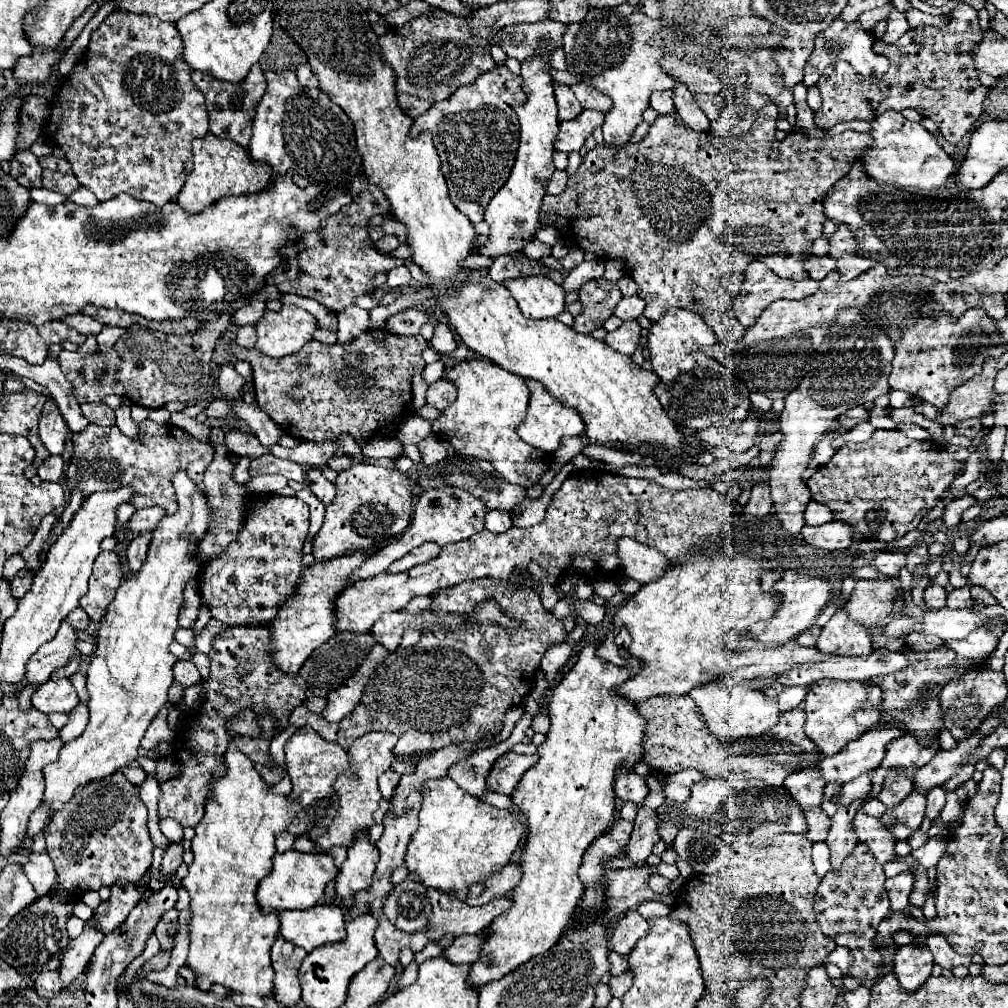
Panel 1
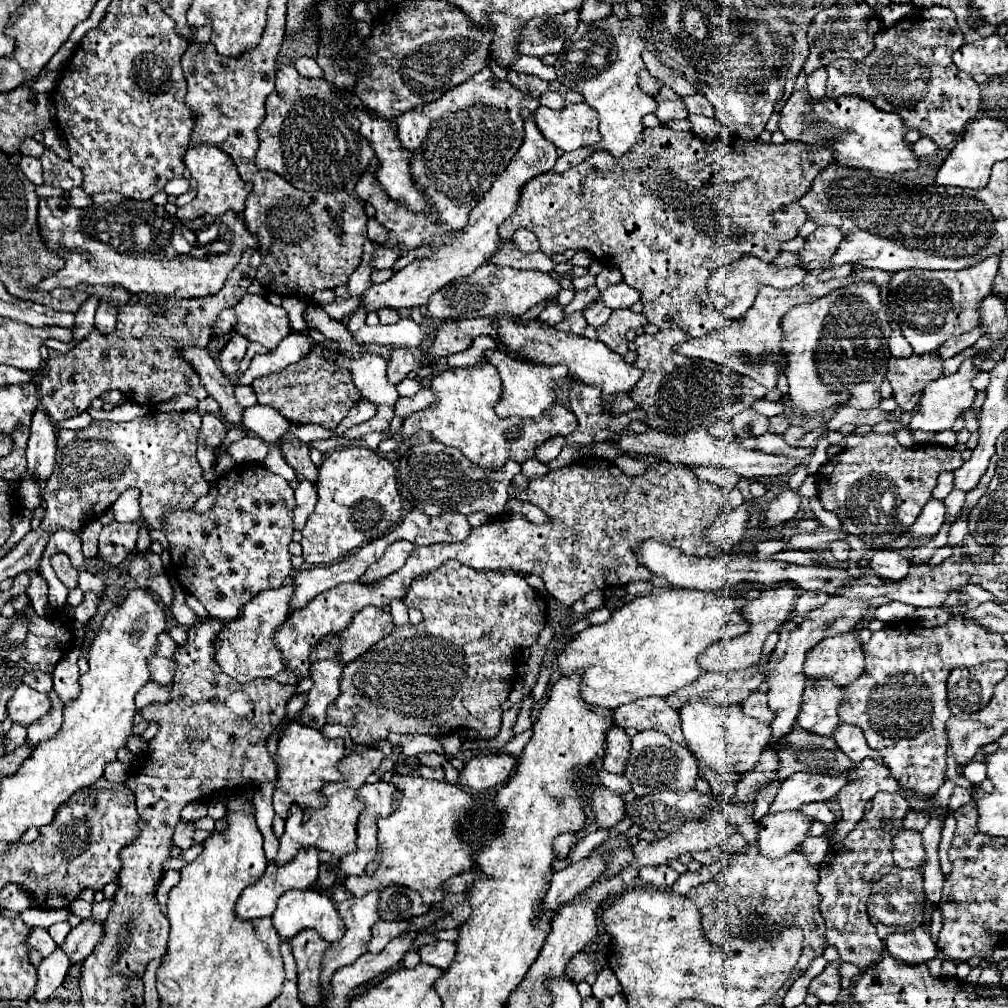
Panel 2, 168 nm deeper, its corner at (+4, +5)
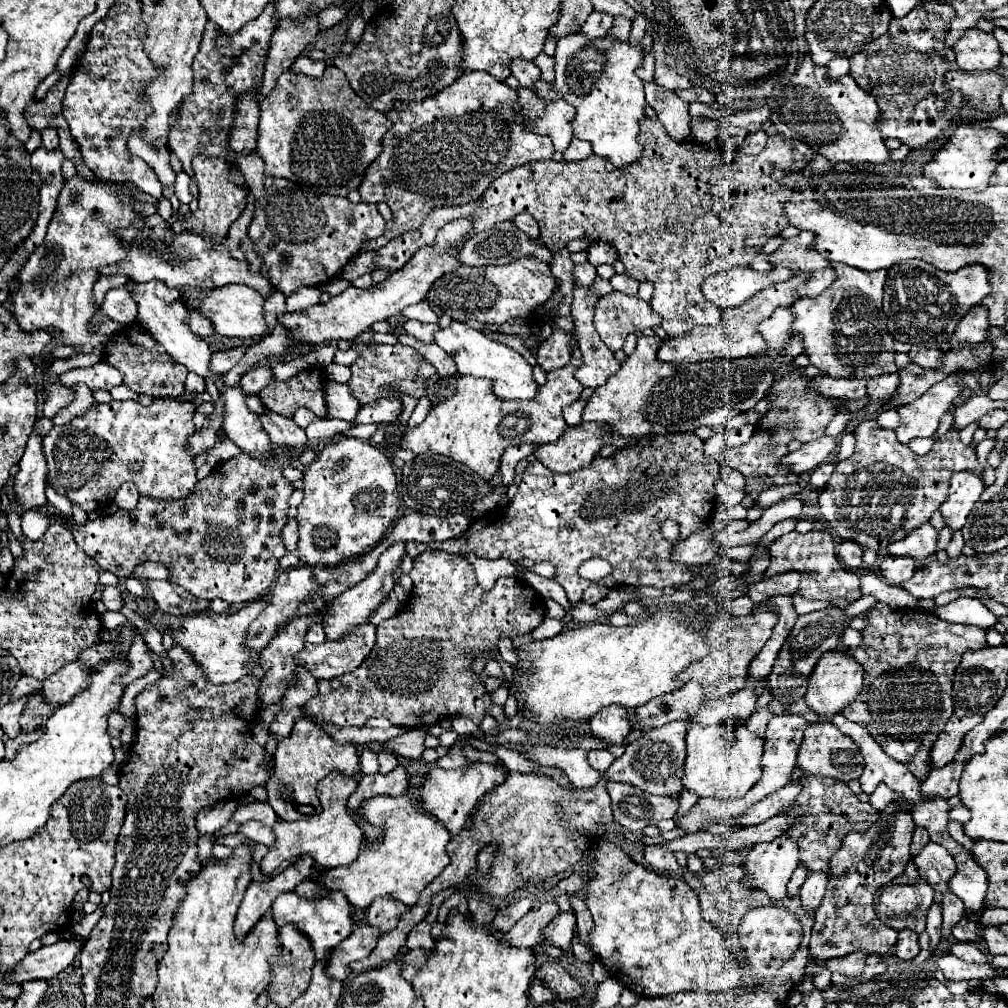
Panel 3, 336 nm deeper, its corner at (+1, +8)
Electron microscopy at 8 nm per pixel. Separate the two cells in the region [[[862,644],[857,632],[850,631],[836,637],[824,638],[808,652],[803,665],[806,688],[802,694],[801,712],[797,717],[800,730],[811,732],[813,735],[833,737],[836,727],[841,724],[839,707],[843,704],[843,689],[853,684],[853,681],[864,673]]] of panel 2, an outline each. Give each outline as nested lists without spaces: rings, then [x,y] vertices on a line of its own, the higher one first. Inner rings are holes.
[[[856,631],[821,640],[804,662],[804,676],[811,683],[828,680],[836,687],[853,684],[864,673],[865,658],[862,642]]]
[[[828,680],[805,683],[801,712],[797,717],[799,729],[813,735],[833,737],[836,727],[841,724],[839,707],[843,704],[843,688]]]

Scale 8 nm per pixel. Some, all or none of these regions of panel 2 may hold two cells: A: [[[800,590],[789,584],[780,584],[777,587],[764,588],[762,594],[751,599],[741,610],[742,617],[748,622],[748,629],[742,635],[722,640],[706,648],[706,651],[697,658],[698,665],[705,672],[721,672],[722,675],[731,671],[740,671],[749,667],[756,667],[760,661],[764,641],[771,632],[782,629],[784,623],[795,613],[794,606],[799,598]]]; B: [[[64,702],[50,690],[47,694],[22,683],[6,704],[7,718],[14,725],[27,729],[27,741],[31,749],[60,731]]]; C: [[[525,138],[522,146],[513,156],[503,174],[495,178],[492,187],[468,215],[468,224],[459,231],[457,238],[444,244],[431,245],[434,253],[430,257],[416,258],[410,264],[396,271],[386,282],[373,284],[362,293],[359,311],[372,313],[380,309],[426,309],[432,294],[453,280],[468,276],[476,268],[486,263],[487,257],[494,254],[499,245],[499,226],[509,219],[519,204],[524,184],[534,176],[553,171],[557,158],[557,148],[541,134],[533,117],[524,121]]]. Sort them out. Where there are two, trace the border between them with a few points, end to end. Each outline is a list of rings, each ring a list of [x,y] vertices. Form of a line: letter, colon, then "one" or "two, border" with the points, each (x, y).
A: one
B: two, border (47, 694), (50, 707), (27, 729)
C: one

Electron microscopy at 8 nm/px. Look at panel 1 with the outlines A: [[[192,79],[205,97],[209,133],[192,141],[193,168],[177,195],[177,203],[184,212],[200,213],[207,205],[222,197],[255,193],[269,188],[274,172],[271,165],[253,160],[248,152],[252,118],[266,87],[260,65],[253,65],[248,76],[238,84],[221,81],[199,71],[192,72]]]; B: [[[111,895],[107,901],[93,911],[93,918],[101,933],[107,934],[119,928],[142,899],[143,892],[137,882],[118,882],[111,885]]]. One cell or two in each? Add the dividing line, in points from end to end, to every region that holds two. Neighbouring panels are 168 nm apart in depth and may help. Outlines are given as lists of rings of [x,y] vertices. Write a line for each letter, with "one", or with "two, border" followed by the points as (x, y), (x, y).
A: two, border (209, 132), (231, 139), (239, 143), (247, 151)
B: one

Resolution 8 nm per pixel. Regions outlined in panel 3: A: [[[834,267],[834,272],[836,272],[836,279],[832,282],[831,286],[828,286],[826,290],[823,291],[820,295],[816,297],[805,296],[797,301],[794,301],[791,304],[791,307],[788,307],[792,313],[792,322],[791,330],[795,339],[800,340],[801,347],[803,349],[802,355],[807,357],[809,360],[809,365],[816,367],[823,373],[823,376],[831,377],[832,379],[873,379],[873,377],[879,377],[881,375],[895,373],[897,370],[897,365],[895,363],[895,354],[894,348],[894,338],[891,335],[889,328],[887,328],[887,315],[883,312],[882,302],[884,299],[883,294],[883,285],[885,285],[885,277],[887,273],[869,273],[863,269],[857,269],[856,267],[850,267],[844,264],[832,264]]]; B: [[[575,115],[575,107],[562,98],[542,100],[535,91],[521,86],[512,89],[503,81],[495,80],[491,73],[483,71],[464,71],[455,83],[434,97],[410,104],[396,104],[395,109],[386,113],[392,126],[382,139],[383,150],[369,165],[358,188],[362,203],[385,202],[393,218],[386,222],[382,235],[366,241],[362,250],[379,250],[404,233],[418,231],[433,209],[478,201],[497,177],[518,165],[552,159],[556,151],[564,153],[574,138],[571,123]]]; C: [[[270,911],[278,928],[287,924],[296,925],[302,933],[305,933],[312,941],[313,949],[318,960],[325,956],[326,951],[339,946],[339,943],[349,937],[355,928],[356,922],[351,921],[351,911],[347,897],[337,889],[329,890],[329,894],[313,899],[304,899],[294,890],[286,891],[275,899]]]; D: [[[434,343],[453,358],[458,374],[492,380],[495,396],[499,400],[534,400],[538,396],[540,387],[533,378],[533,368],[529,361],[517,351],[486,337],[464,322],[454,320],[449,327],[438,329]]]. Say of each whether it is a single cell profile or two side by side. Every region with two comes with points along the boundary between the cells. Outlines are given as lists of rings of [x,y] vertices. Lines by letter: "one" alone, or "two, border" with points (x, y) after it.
A: one
B: two, border (516, 89), (520, 112), (527, 125), (534, 132), (545, 134), (550, 139), (555, 151)
C: one
D: one

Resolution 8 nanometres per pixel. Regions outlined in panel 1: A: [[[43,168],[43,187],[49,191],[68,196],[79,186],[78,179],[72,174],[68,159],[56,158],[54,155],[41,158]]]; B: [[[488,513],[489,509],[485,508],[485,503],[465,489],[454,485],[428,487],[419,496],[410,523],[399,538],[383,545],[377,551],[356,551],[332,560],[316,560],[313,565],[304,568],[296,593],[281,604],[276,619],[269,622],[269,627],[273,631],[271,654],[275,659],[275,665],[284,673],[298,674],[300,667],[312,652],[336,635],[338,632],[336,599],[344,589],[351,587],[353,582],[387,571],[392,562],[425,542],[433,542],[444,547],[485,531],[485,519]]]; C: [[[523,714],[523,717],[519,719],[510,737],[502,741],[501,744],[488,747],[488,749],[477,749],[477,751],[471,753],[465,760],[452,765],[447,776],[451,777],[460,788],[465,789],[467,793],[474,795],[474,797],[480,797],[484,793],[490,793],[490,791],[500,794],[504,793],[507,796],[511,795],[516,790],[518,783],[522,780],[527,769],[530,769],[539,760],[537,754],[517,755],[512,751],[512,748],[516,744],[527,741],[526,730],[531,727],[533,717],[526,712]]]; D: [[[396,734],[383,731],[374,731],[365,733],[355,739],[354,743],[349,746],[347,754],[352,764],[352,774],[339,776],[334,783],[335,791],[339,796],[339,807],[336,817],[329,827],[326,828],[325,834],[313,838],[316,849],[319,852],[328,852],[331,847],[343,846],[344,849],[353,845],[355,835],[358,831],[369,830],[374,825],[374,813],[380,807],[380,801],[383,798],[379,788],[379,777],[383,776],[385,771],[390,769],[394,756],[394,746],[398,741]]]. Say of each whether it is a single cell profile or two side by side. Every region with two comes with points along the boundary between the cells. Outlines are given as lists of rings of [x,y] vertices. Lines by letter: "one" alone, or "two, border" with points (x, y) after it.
A: two, border (43, 168), (57, 171), (71, 174)
B: two, border (372, 551), (368, 558), (350, 575), (353, 581)
C: two, border (511, 750), (504, 752), (491, 766), (486, 778), (487, 786), (491, 790)
D: one

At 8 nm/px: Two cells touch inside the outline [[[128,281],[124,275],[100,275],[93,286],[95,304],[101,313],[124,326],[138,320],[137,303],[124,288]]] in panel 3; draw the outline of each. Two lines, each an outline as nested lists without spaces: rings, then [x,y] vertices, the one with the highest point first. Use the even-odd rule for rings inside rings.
[[[100,275],[93,286],[93,297],[96,306],[99,307],[103,301],[105,301],[105,296],[107,296],[107,292],[110,291],[110,289],[125,286],[128,281],[130,281],[129,278],[124,275]]]
[[[124,286],[110,289],[99,309],[105,317],[124,326],[138,320],[137,303]]]

